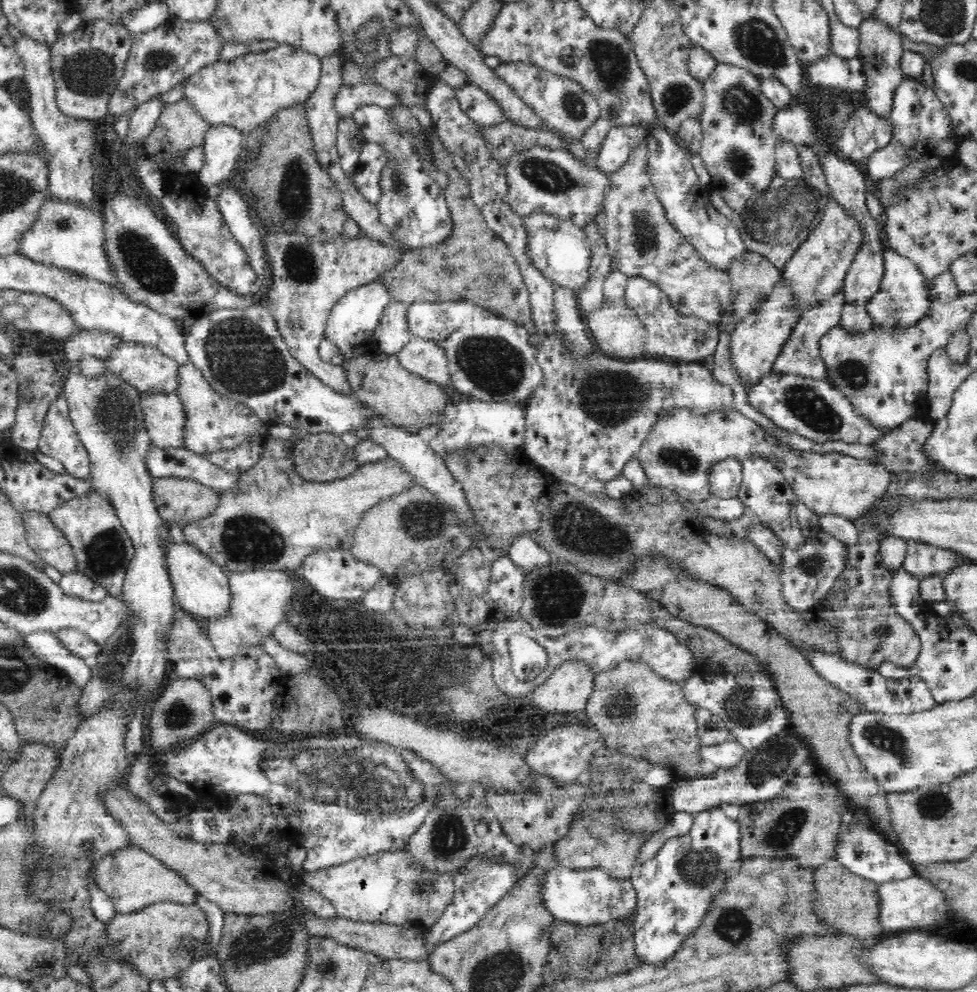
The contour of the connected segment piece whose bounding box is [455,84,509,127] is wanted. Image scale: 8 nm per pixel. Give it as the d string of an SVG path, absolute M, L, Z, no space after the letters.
M466 84L455 88L460 108L478 125L487 127L509 121L496 101L477 86Z

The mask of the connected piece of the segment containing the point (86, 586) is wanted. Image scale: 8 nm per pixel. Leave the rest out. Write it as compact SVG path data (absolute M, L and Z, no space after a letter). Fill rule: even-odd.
M74 570L63 573L58 584L68 596L75 596L90 602L102 602L109 594L106 588L94 579Z

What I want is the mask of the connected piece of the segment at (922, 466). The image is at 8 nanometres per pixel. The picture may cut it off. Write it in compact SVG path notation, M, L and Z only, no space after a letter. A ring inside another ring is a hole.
M909 419L871 444L881 457L870 459L869 462L883 464L892 475L902 472L914 475L930 472L938 464L924 453L924 444L934 426L932 419Z

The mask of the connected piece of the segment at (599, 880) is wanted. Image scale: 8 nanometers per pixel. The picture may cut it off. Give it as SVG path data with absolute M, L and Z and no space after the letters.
M558 866L542 880L546 909L554 919L580 926L624 920L637 911L637 892L630 878L619 879L600 868L570 869Z

